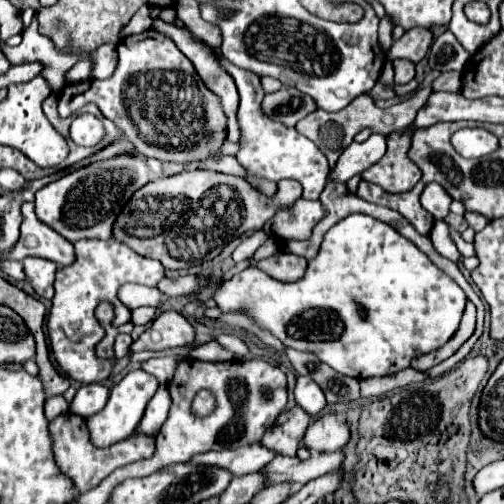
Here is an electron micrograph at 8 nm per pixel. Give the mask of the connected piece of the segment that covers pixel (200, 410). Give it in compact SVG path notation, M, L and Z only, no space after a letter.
M201 390L197 392L197 396L193 398L193 404L191 404L191 412L195 416L207 416L215 410L215 396L209 392L209 390Z

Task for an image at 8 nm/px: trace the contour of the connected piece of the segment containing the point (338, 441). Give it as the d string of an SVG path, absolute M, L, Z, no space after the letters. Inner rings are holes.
M325 414L313 424L309 424L301 446L315 452L335 452L341 450L349 440L347 422L337 422L335 414Z

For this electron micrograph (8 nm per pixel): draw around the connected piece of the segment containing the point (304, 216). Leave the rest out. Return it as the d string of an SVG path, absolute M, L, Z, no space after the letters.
M299 198L293 206L281 208L267 224L265 232L285 240L309 240L313 226L325 216L325 208L319 200Z

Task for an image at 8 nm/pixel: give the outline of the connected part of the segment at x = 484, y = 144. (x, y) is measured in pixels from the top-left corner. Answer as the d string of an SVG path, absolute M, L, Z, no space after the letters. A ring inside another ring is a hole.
M463 128L453 134L451 142L461 156L485 156L499 148L497 136L483 128Z

